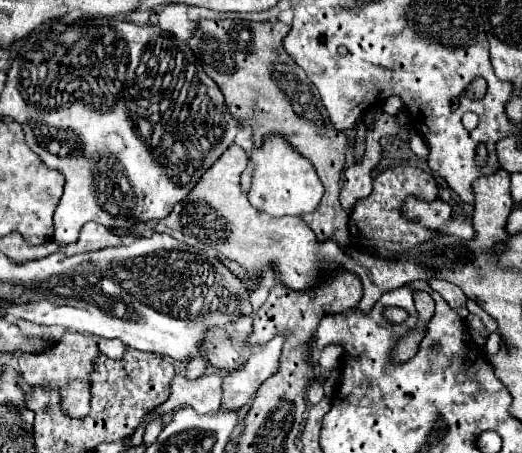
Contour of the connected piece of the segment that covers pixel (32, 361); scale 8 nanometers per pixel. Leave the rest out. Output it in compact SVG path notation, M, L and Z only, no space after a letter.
M63 332L57 344L53 344L45 352L21 354L19 370L31 388L59 386L63 414L67 414L69 418L83 418L91 412L91 374L95 372L97 358L99 358L99 346L93 336L83 336L77 332Z

